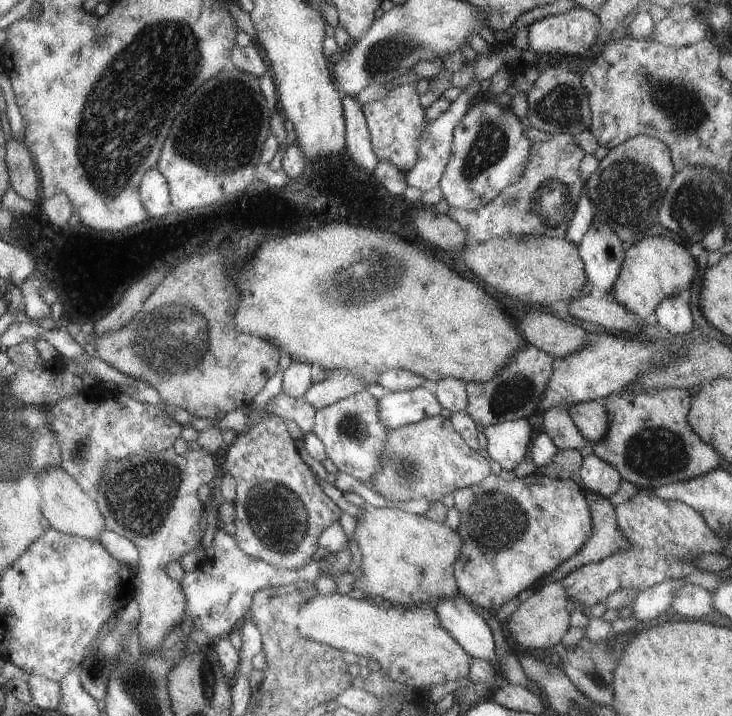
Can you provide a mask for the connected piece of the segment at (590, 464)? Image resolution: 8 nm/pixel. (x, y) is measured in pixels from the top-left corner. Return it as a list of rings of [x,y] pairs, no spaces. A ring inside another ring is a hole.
[[[595,455],[585,456],[579,468],[583,489],[599,496],[609,498],[622,481],[619,473],[609,464],[599,460]]]

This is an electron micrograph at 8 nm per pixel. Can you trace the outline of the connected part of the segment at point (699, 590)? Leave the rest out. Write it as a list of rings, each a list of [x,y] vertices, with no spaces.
[[[685,584],[668,606],[668,614],[679,614],[684,619],[707,616],[714,609],[712,594],[698,585]]]

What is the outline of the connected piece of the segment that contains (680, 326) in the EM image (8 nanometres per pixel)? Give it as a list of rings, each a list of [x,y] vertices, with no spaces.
[[[679,289],[660,300],[653,309],[657,325],[665,328],[671,335],[688,333],[692,324],[687,300],[689,300],[688,289]]]

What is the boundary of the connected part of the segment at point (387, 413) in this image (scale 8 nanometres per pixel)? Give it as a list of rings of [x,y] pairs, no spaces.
[[[423,385],[406,390],[390,391],[377,399],[377,416],[388,429],[415,424],[439,415],[442,408],[430,389]]]

